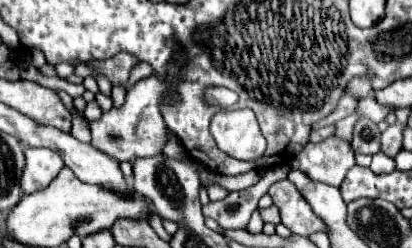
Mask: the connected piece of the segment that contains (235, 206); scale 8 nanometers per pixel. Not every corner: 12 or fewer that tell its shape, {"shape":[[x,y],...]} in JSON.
{"shape":[[277,164],[251,188],[203,206],[221,228],[245,228],[269,186],[291,168]]}

